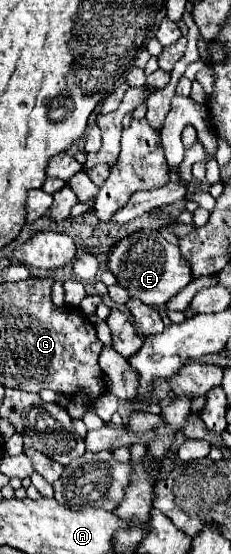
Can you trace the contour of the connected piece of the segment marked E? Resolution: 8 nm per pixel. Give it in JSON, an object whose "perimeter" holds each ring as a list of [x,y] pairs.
{"perimeter":[[[141,229],[129,237],[117,241],[107,255],[109,271],[117,277],[117,283],[129,291],[133,299],[139,299],[145,305],[161,307],[177,295],[189,281],[189,263],[181,255],[179,247],[171,245],[159,231],[155,229]]]}

